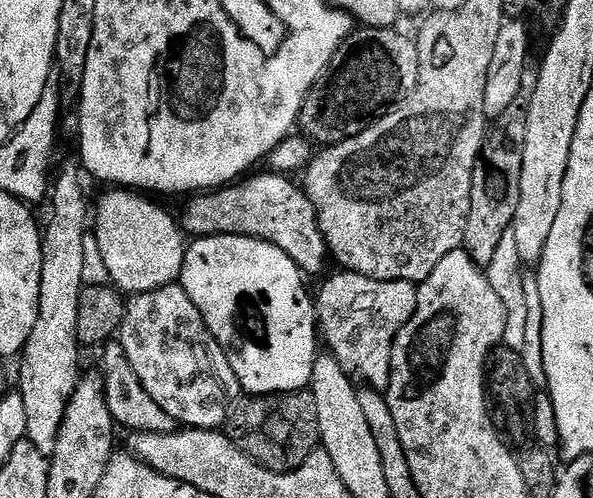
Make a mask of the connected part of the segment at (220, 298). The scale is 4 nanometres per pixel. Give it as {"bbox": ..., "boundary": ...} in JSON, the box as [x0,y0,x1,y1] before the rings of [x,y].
{"bbox":[180,235,320,395],"boundary":[[[208,235],[187,246],[180,285],[200,309],[200,317],[228,357],[246,395],[280,395],[311,386],[320,332],[316,303],[306,292],[305,281],[292,257],[263,239]]]}

